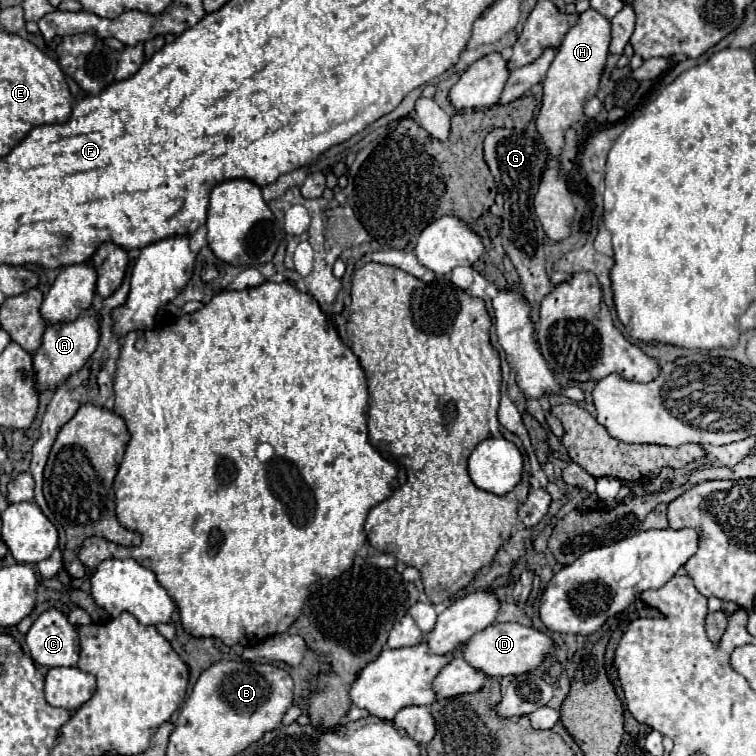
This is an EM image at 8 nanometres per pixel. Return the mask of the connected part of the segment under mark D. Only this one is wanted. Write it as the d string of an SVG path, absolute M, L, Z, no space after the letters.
M492 624L486 630L472 636L462 646L462 656L472 664L474 668L480 668L488 676L502 678L502 676L518 676L524 672L536 670L546 656L554 650L554 640L534 628L522 626L522 624Z

